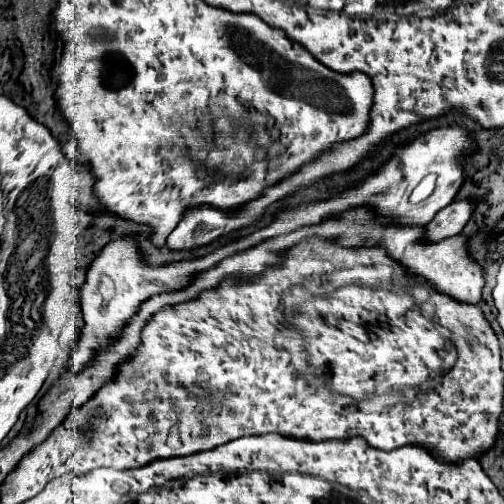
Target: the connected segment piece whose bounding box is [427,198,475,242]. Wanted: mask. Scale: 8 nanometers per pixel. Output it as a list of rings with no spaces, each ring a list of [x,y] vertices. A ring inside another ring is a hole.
[[[469,198],[465,200],[455,200],[449,206],[445,206],[445,210],[439,210],[433,218],[433,222],[427,224],[427,240],[443,240],[451,234],[459,234],[467,220],[471,218],[475,210],[475,202],[471,202]]]

